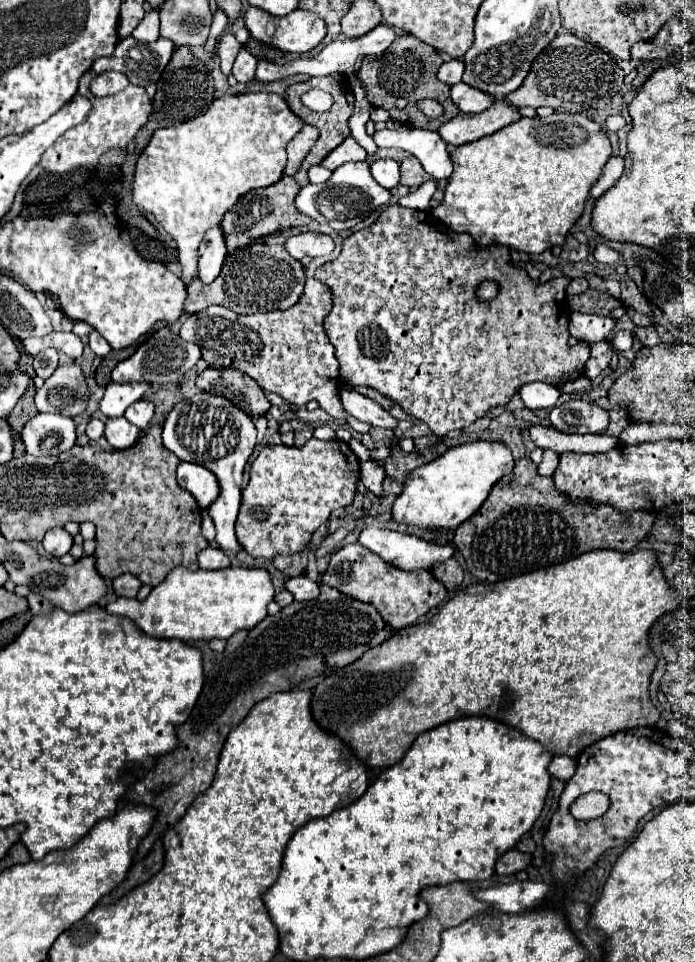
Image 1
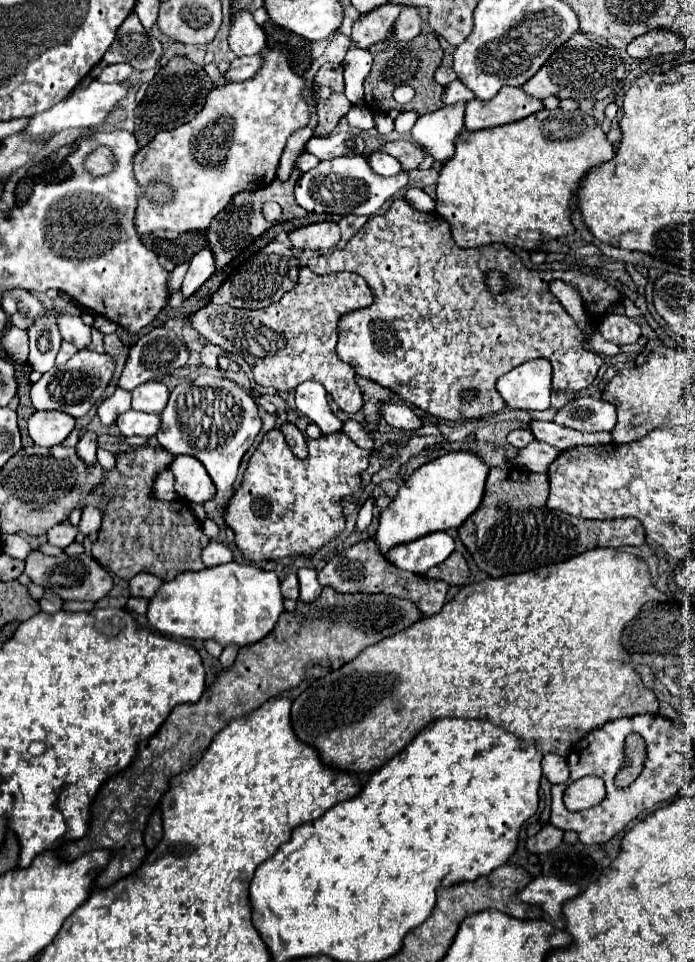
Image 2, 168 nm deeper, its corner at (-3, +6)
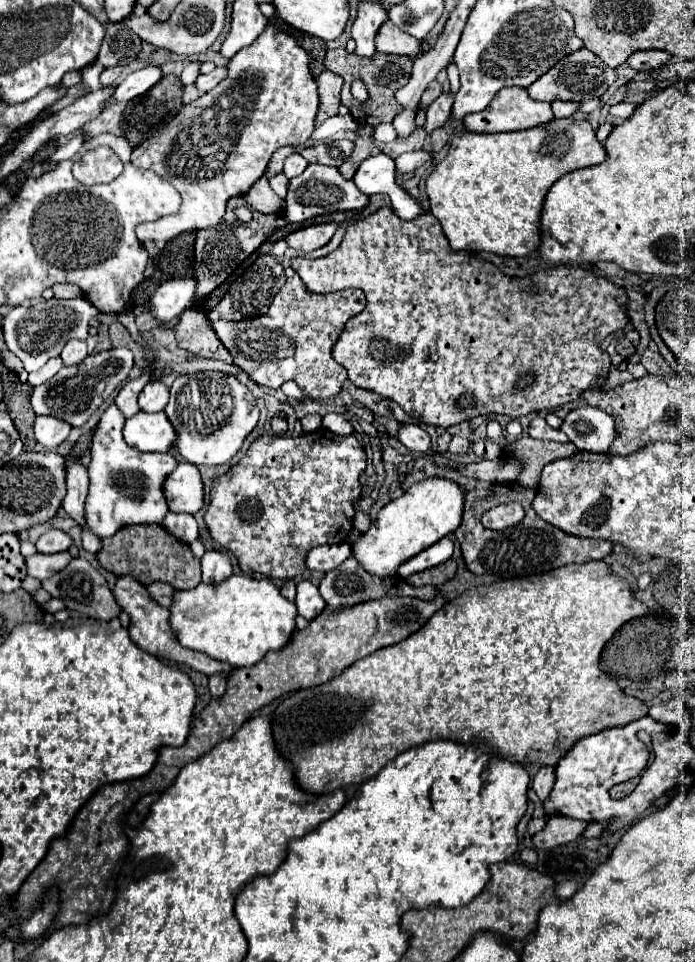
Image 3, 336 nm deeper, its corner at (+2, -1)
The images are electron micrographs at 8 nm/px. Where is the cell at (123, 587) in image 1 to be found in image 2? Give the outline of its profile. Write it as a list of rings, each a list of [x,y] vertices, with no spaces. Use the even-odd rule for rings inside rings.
[[[138,574],[130,580],[130,596],[142,596],[142,598],[152,598],[154,592],[160,588],[162,580],[152,574]]]

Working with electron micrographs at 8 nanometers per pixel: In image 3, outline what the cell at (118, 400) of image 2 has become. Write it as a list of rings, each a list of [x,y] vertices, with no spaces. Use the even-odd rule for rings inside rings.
[[[111,405],[103,413],[93,435],[91,463],[87,465],[91,483],[85,503],[85,517],[87,529],[99,537],[111,537],[127,525],[161,525],[169,511],[163,497],[163,483],[167,475],[179,465],[171,453],[141,453],[131,449],[123,439],[123,425],[125,417],[115,405]]]

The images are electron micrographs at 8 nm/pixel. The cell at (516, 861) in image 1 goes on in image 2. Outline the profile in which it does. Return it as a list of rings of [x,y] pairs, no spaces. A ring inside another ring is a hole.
[[[552,824],[550,826],[544,826],[536,836],[528,838],[526,840],[526,850],[532,852],[532,854],[544,854],[544,852],[550,852],[554,850],[560,842],[562,842],[562,830],[554,828]]]

